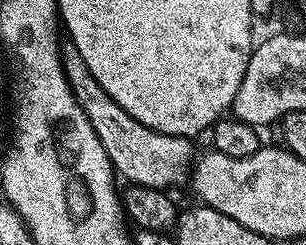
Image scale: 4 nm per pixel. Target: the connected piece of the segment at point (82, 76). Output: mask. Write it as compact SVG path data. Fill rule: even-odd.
M67 42L61 48L61 53L66 80L70 83L80 109L84 109L88 121L92 121L92 129L96 129L96 137L100 137L100 145L104 145L104 153L108 153L115 172L121 178L123 175L127 184L136 186L170 189L173 183L182 183L185 179L187 182L188 172L192 167L191 140L156 133L140 125L140 121L128 117L128 113L124 113L124 109L120 109L120 105L116 105L116 101L112 101L112 97L108 97L104 89L100 89L96 77L92 77L88 65L84 65L84 57L80 57L74 43Z

